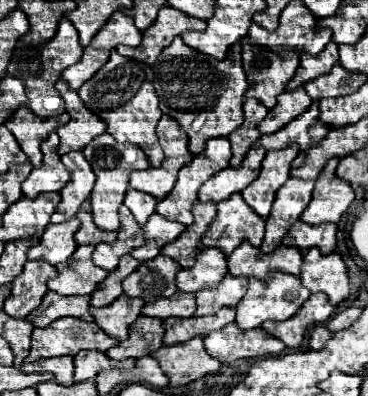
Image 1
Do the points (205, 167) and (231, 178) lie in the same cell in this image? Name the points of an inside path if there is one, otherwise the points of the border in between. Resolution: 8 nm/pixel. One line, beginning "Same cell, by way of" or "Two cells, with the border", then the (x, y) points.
Two cells, with the border (198, 202), (198, 194), (201, 187), (213, 175), (229, 166)

